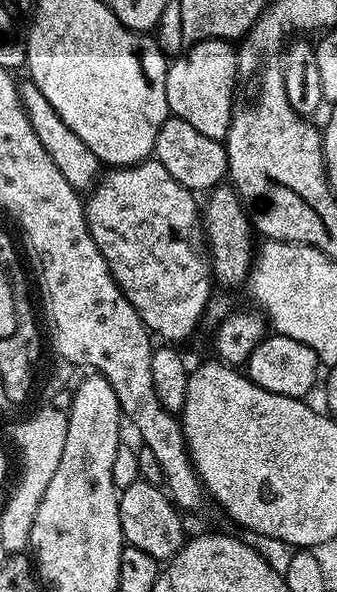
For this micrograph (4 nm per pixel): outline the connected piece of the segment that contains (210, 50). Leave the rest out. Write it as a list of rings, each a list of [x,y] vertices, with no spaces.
[[[199,41],[193,49],[187,49],[169,64],[166,75],[166,103],[169,114],[178,119],[186,119],[190,127],[202,131],[202,135],[210,135],[210,139],[215,141],[224,141],[228,136],[232,98],[236,91],[236,50],[237,46],[232,41]]]

